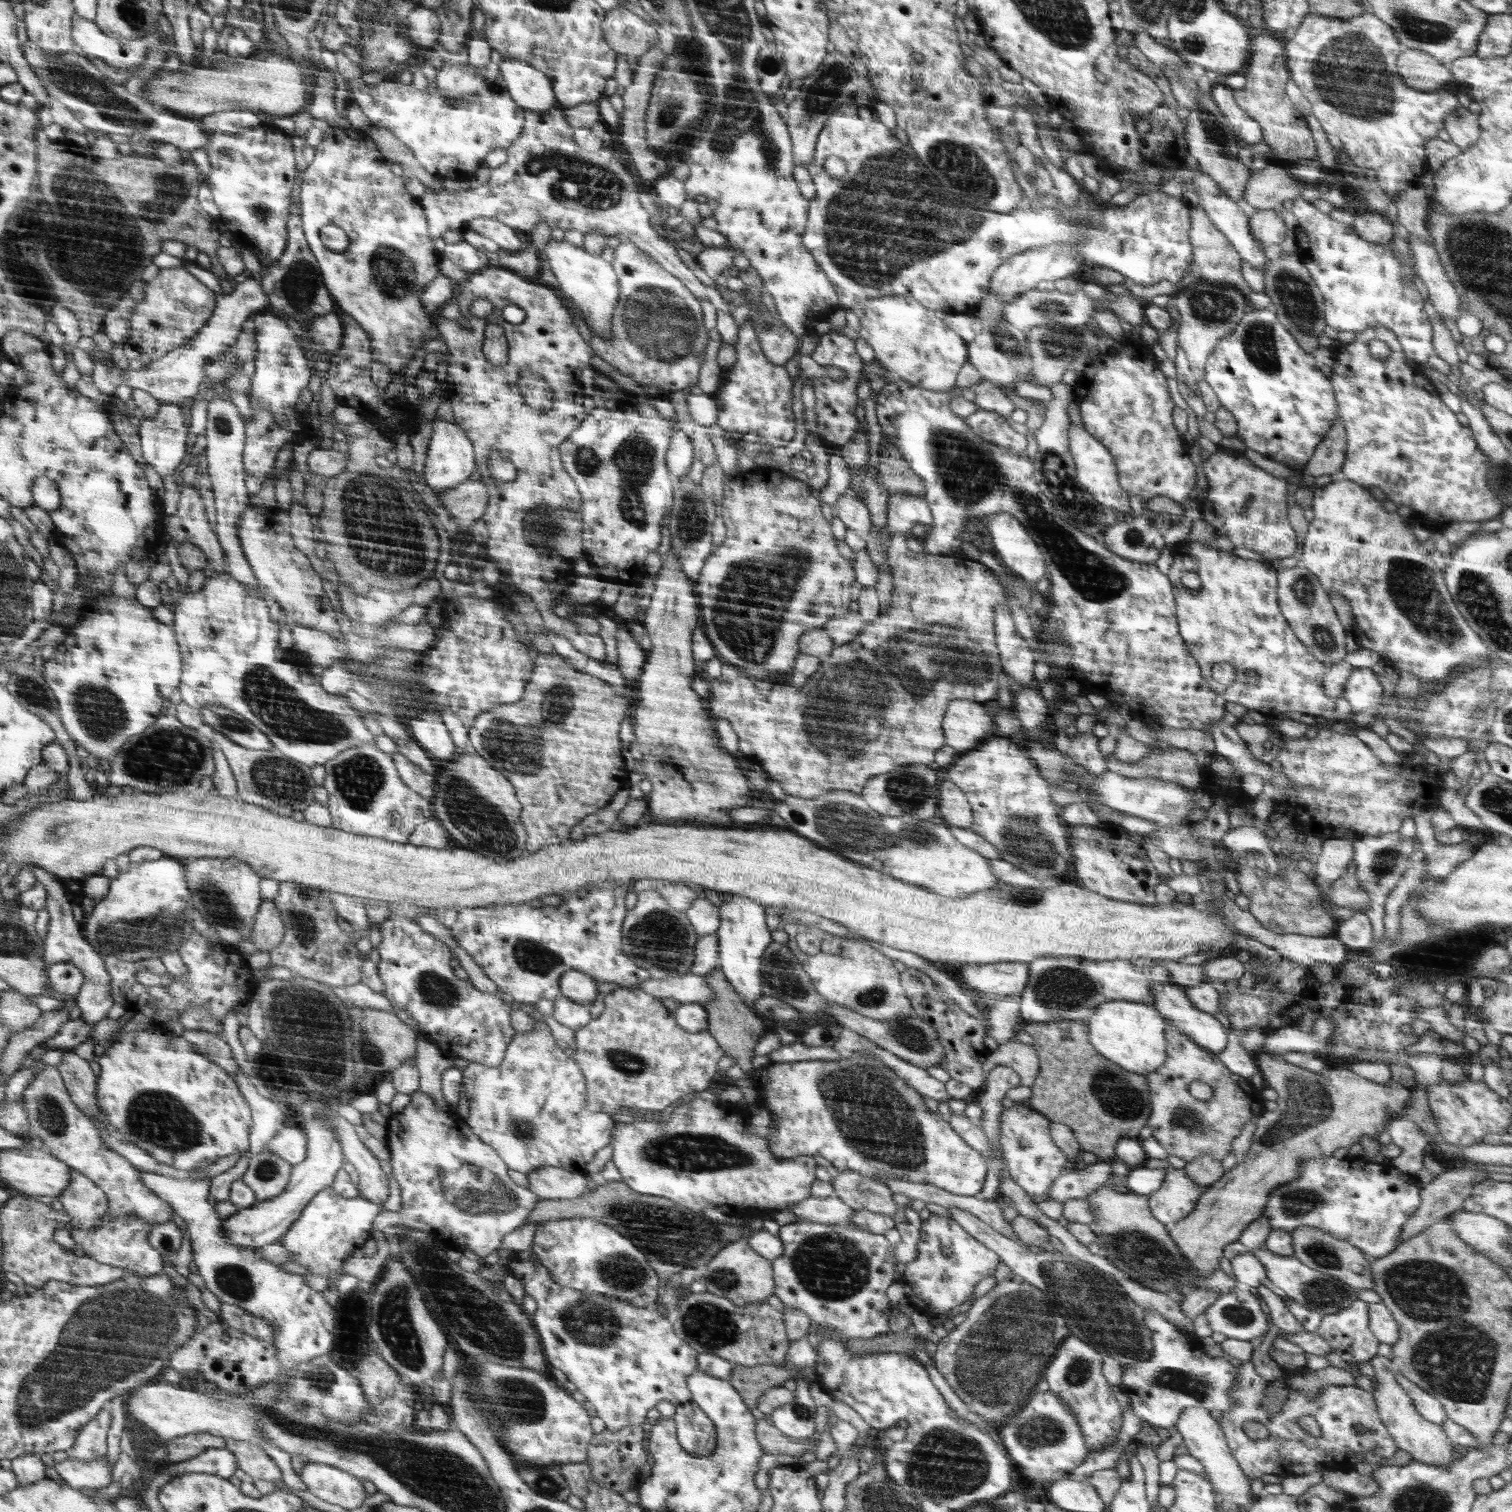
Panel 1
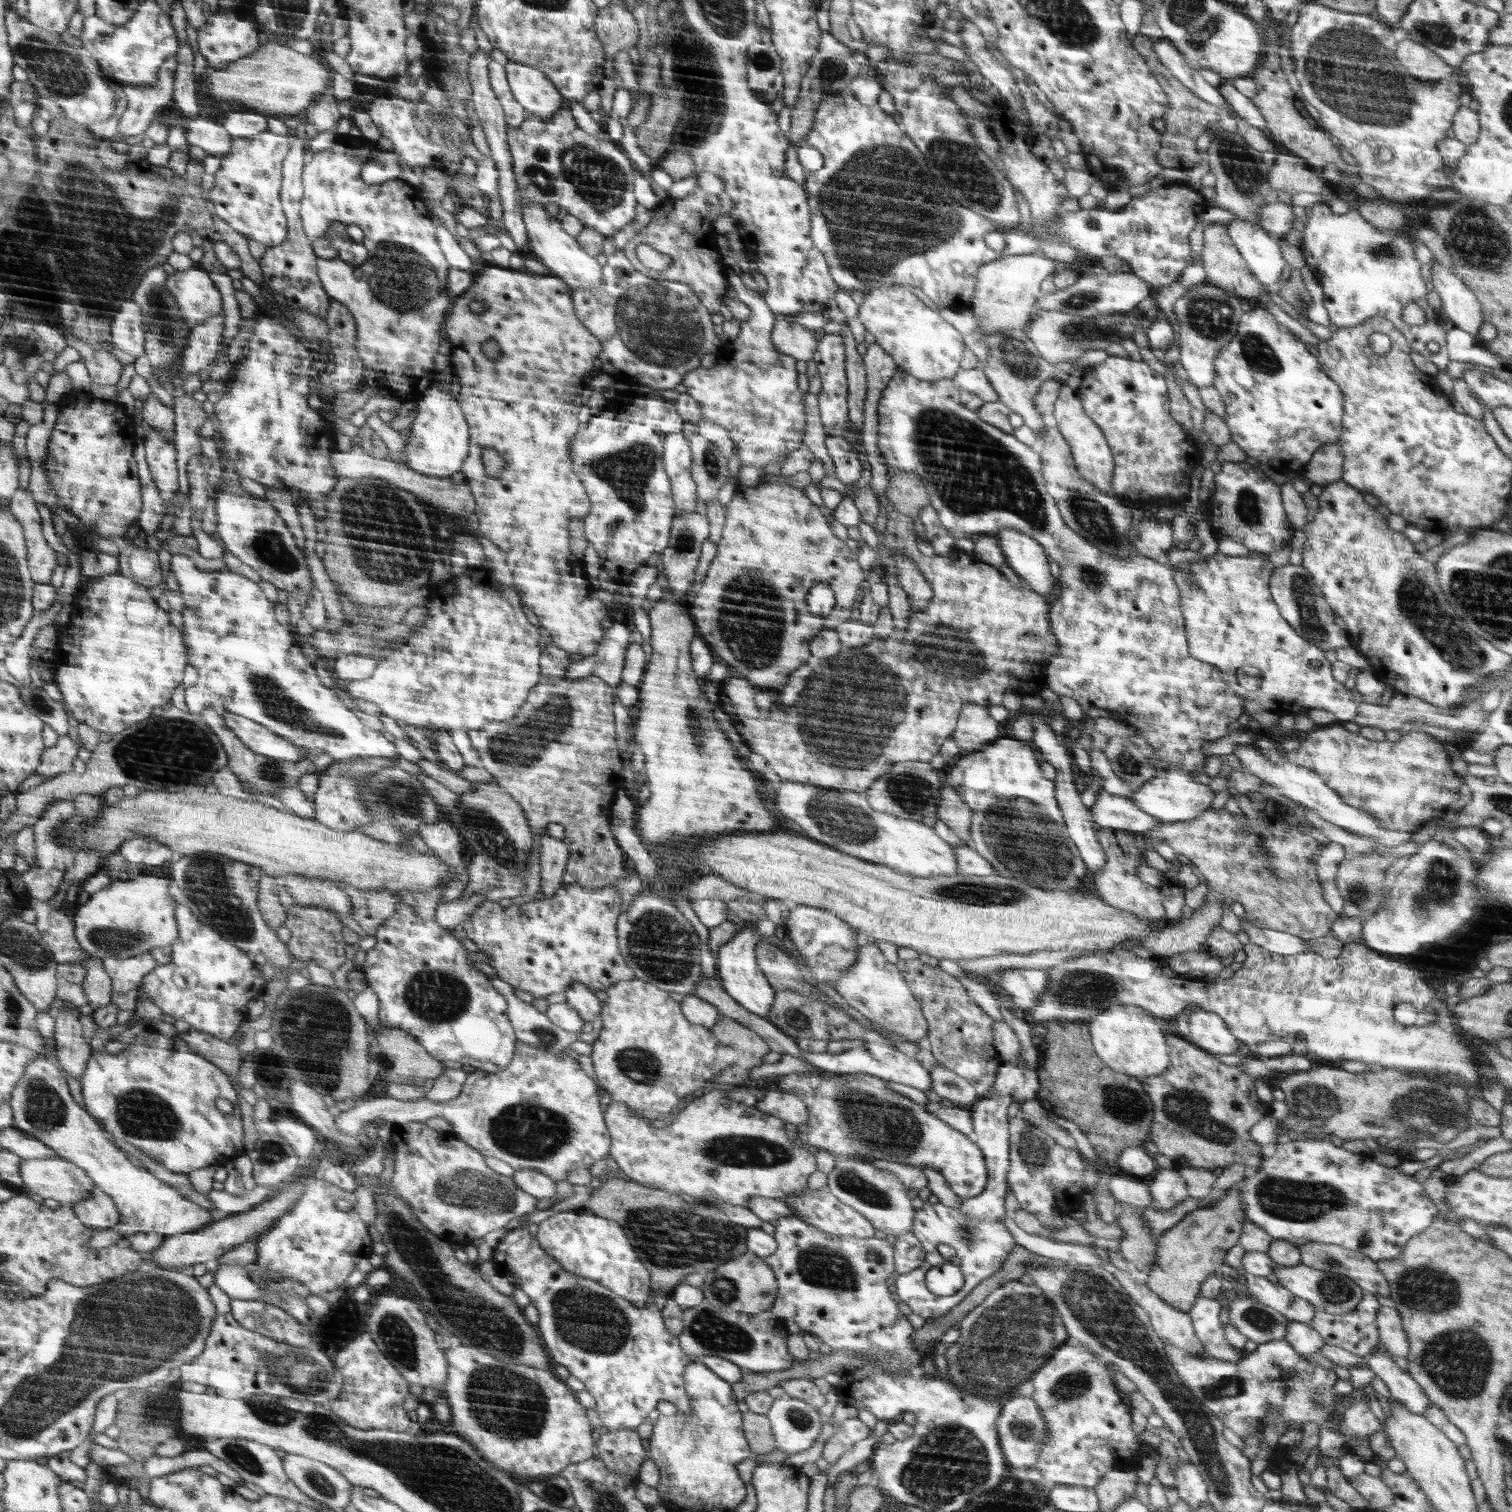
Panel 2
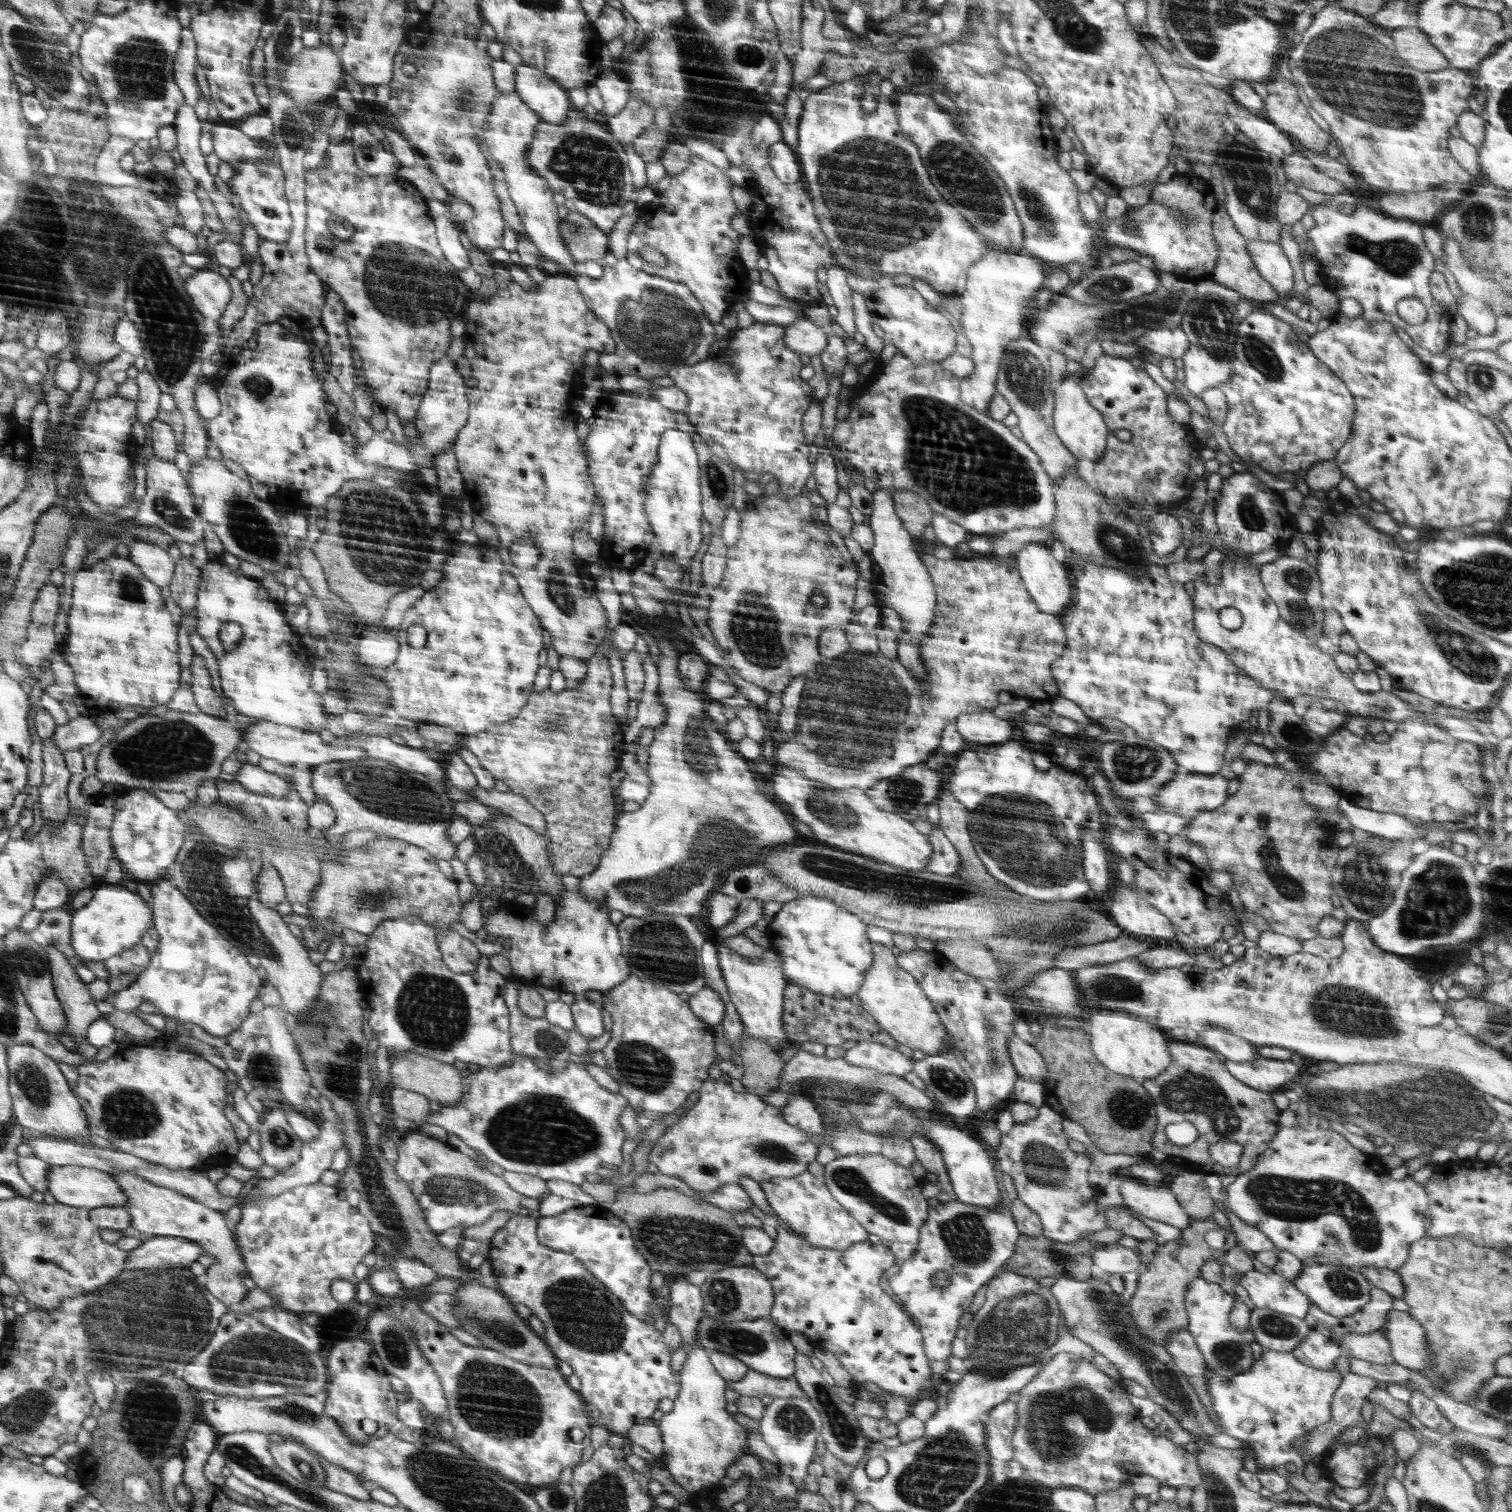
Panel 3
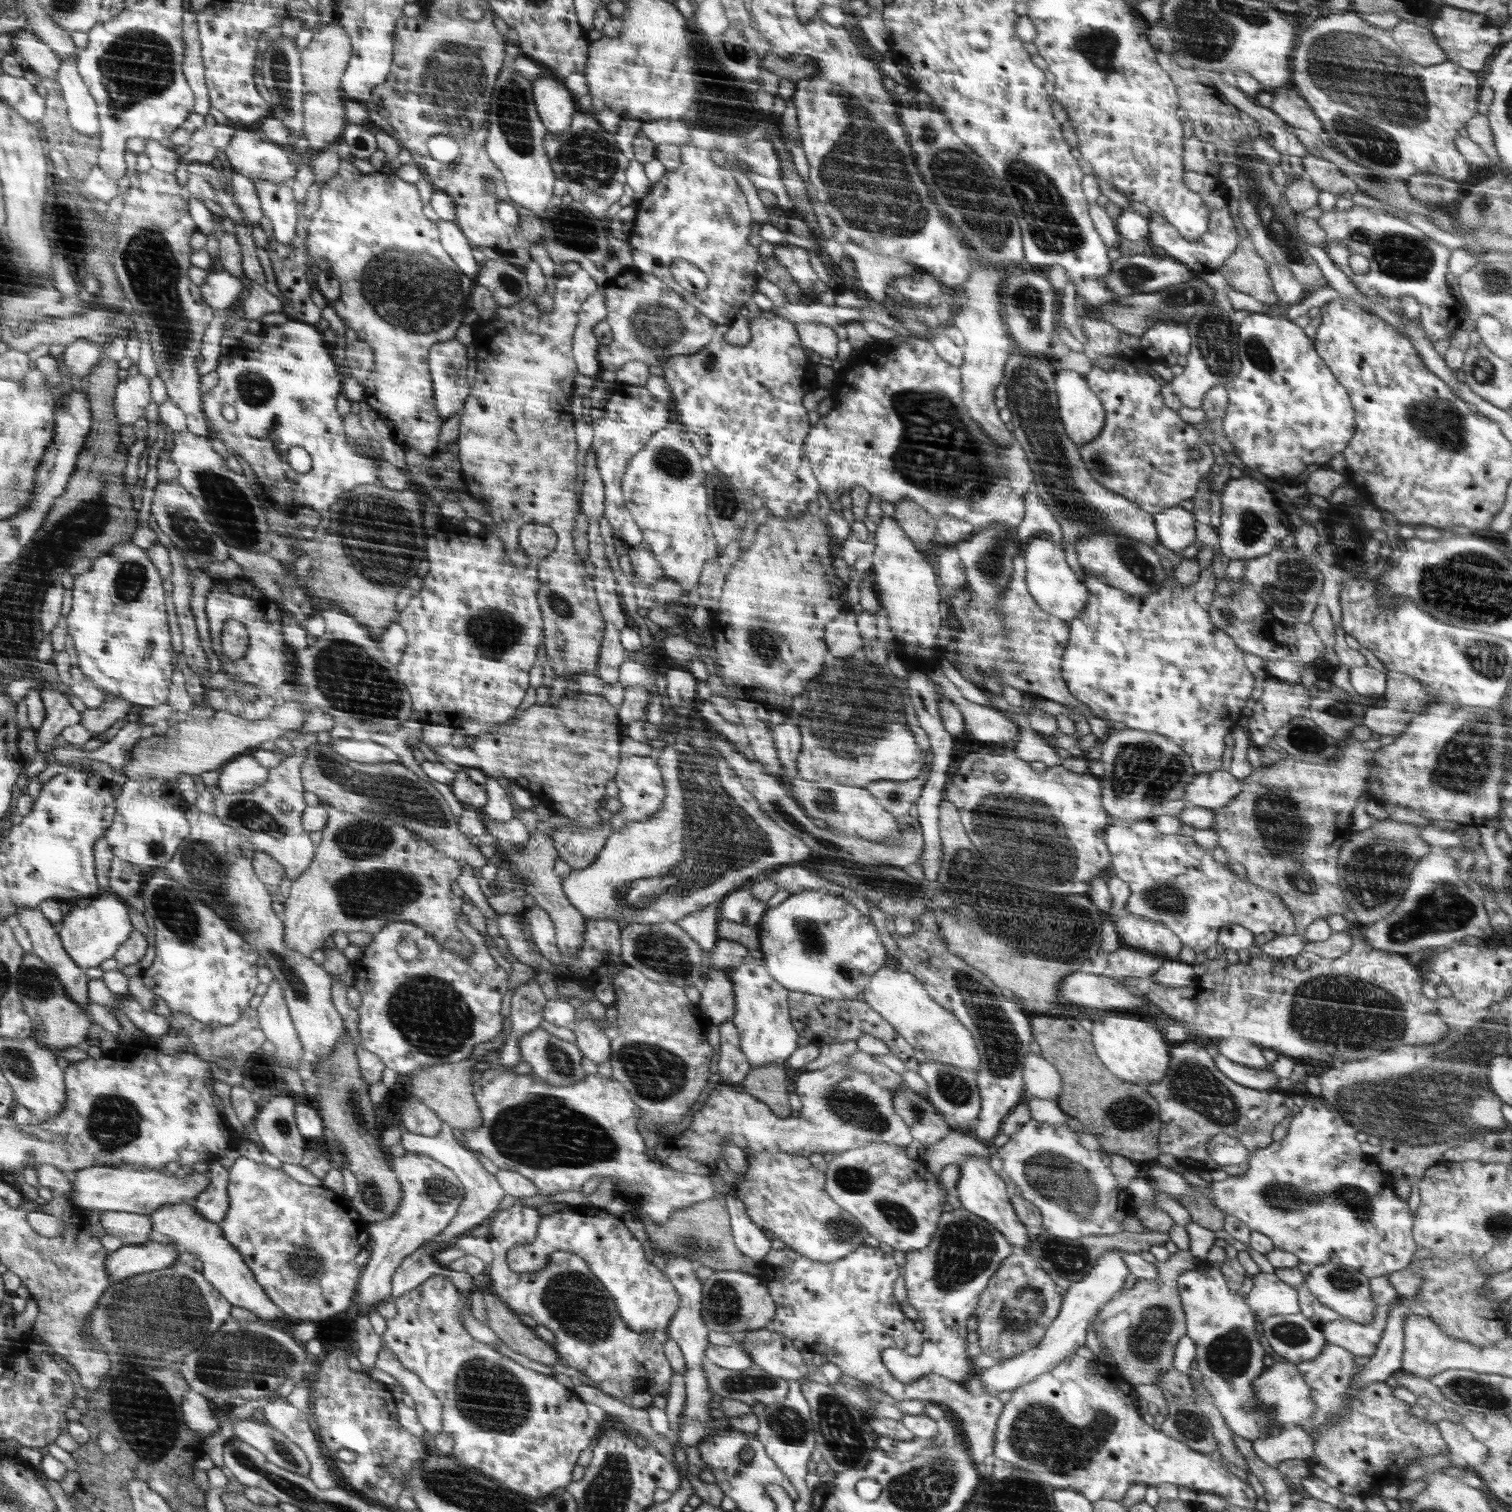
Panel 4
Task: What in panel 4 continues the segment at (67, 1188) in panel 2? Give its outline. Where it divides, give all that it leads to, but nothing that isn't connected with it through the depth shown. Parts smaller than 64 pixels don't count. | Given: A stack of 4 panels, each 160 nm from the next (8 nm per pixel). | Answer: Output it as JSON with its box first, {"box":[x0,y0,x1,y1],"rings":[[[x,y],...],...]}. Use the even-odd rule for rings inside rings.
{"box":[70,1165,208,1216],"rings":[[[129,1165],[91,1166],[74,1173],[70,1202],[78,1208],[149,1216],[166,1204],[177,1202],[193,1204],[208,1185],[208,1173],[197,1173],[190,1168],[184,1168],[178,1177],[178,1174],[165,1174],[159,1172],[159,1169],[130,1169]]]}

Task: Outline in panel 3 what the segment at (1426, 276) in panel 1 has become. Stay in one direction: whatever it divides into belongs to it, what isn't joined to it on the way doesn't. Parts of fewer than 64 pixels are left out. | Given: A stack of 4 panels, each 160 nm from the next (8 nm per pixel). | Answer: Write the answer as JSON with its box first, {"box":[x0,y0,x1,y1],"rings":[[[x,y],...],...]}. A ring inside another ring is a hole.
{"box":[1456,294,1497,336],"rings":[[[1465,294],[1457,307],[1456,315],[1464,319],[1469,329],[1476,331],[1478,335],[1488,336],[1496,332],[1497,316],[1483,300],[1470,298]]]}

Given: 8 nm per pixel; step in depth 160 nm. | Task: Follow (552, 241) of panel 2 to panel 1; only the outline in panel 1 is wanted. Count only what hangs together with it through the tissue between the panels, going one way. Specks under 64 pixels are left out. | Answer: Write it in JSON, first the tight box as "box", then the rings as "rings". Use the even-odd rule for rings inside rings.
{"box":[544,237,621,340],"rings":[[[552,237],[544,247],[544,254],[558,281],[561,294],[572,299],[580,308],[592,335],[609,340],[613,336],[610,334],[612,314],[619,301],[618,298],[621,297],[620,279],[611,263],[603,260],[600,255],[588,253],[565,240],[554,241]]]}

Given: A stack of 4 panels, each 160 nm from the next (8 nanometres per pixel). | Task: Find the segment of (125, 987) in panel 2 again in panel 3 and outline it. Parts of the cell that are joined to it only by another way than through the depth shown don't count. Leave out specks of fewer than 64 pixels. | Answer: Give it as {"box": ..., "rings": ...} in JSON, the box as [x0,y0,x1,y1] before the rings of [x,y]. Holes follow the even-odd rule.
{"box":[103,943,151,980],"rings":[[[139,943],[134,948],[125,950],[125,952],[103,961],[109,972],[109,976],[106,979],[108,980],[121,974],[128,974],[129,972],[135,972],[139,975],[146,970],[150,961],[151,954],[148,952],[148,949]]]}

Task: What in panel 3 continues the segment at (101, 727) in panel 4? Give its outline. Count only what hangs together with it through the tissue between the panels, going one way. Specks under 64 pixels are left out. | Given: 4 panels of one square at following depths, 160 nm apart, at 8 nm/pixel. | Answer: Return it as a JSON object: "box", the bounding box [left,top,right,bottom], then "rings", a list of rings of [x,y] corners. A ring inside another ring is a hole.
{"box":[54,715,102,750],"rings":[[[80,715],[76,719],[70,719],[64,726],[57,726],[54,731],[54,745],[64,750],[79,750],[83,746],[94,747],[102,736],[101,730],[94,721],[93,715]]]}

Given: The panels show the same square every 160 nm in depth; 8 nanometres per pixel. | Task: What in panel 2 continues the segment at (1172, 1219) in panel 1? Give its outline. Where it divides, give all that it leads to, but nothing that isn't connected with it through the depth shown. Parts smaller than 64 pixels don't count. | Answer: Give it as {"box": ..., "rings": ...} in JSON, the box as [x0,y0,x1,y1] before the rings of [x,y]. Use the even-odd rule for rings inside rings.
{"box":[1147,1165,1190,1211],"rings":[[[1157,1165],[1152,1176],[1147,1179],[1151,1200],[1149,1208],[1154,1211],[1174,1209],[1179,1202],[1190,1198],[1185,1180],[1177,1168],[1162,1168]]]}

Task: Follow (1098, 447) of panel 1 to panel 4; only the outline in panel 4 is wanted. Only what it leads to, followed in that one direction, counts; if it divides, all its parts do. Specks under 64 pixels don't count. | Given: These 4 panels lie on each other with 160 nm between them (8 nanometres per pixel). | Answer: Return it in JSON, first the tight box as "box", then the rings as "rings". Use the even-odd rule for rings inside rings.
{"box":[1055,371,1105,447],"rings":[[[1058,371],[1058,374],[1055,374],[1055,387],[1059,402],[1059,415],[1065,433],[1070,437],[1070,440],[1077,447],[1094,440],[1101,433],[1105,423],[1105,410],[1098,395],[1090,390],[1090,387],[1086,385],[1085,378],[1076,371]]]}

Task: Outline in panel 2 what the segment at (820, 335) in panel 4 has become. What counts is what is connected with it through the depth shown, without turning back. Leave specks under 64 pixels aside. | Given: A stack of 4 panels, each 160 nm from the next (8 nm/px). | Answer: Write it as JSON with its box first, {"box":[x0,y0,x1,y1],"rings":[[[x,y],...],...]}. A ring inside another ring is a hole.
{"box":[772,316,820,361],"rings":[[[778,316],[772,333],[773,345],[784,354],[798,358],[798,360],[808,361],[813,358],[820,344],[813,335],[814,331],[796,322],[786,322]]]}

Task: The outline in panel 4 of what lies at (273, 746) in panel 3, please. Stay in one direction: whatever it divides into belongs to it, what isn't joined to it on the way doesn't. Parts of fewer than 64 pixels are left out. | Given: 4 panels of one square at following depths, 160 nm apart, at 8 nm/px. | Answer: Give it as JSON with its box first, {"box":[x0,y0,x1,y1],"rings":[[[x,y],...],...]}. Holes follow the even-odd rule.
{"box":[332,738,399,764],"rings":[[[342,738],[342,740],[334,742],[332,748],[336,753],[346,756],[354,762],[396,762],[396,764],[399,762],[399,758],[392,750],[378,742],[372,742],[368,738],[360,738],[360,740],[358,738]]]}

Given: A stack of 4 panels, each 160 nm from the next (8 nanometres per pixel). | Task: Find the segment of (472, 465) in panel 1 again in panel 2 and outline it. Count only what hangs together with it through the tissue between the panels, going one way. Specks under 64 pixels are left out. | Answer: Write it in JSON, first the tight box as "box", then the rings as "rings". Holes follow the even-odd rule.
{"box":[401,383,472,478],"rings":[[[434,383],[430,391],[416,401],[418,415],[410,428],[412,434],[408,439],[405,437],[408,465],[406,460],[401,462],[412,470],[438,478],[447,478],[460,472],[472,449],[465,413],[461,410],[458,399],[446,394],[444,390],[448,390],[448,386],[444,388],[440,383]]]}

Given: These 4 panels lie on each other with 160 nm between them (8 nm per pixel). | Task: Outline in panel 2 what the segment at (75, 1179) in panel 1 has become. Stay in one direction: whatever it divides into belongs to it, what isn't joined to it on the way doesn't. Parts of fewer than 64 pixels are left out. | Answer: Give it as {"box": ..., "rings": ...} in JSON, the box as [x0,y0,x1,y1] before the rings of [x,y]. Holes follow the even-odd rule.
{"box":[70,1187,121,1230],"rings":[[[94,1187],[84,1200],[70,1205],[78,1211],[78,1219],[94,1230],[112,1228],[121,1221],[121,1212],[113,1198],[98,1187]]]}

